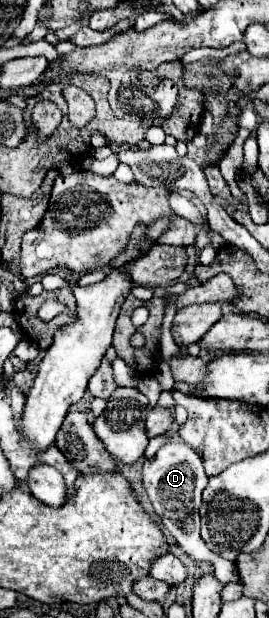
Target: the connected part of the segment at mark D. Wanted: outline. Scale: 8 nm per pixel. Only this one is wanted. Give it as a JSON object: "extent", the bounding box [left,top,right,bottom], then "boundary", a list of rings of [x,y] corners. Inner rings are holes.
{"extent":[144,442,239,586],"boundary":[[[168,442],[164,444],[152,460],[144,460],[144,488],[152,500],[154,512],[162,518],[164,526],[176,538],[178,546],[192,556],[194,560],[206,560],[214,568],[214,574],[224,586],[239,579],[235,563],[210,552],[210,548],[200,538],[200,516],[198,508],[202,502],[202,490],[208,484],[208,476],[204,474],[202,458],[184,442]]]}

